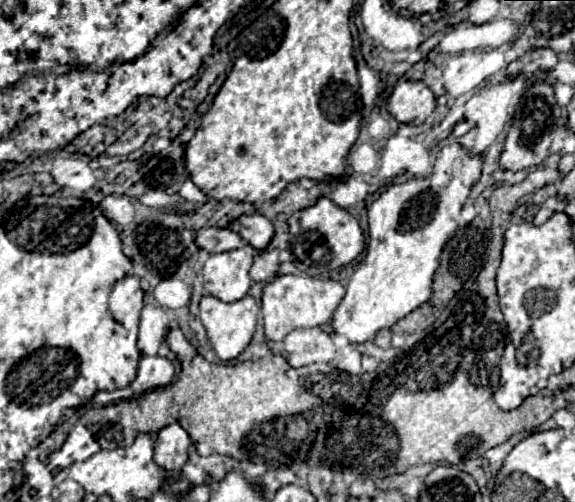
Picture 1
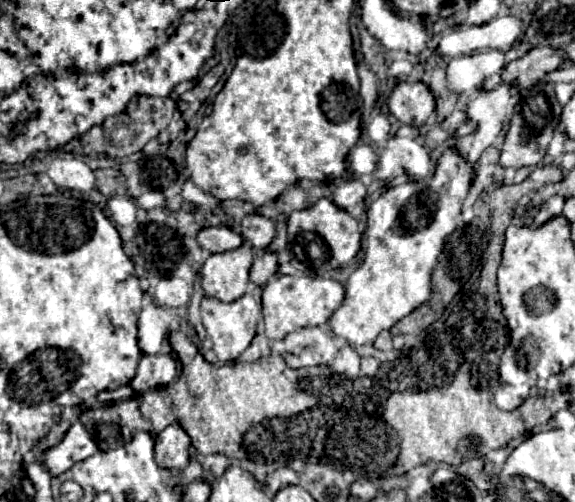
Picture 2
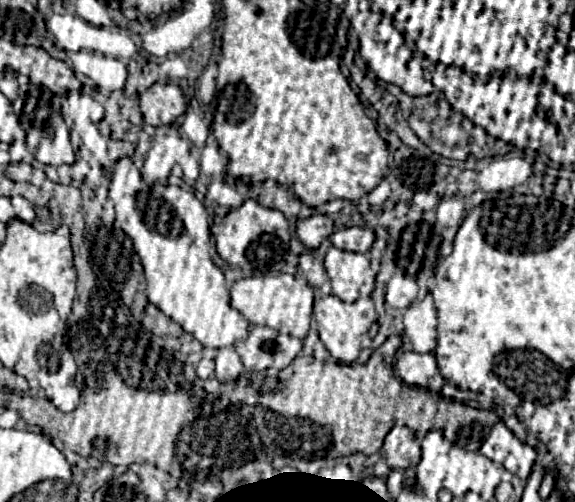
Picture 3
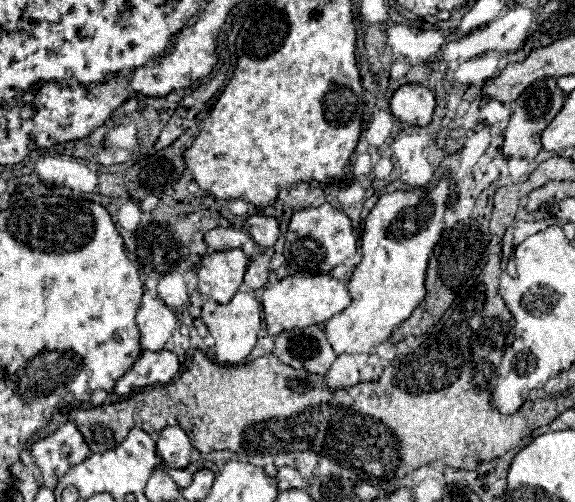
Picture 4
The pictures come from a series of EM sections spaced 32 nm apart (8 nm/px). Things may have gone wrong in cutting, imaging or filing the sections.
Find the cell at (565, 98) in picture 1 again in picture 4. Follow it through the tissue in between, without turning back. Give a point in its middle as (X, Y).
(567, 84)

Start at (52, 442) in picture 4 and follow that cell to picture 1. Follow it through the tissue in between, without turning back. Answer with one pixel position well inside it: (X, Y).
(80, 446)

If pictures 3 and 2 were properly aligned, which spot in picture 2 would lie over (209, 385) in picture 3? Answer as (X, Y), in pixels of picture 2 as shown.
(365, 385)

